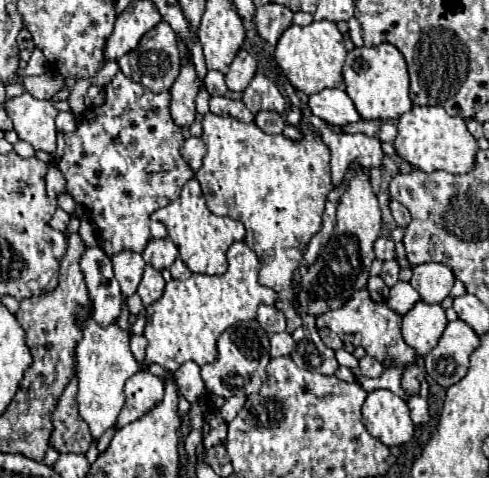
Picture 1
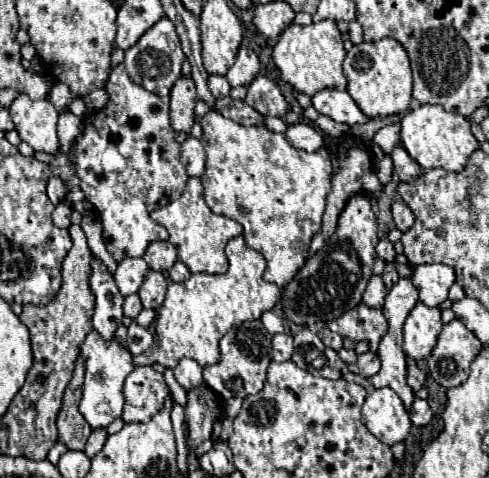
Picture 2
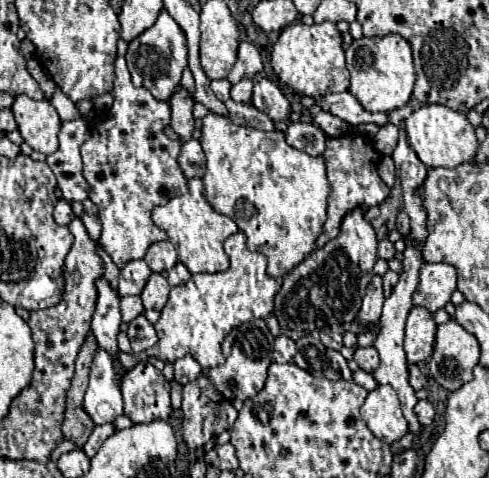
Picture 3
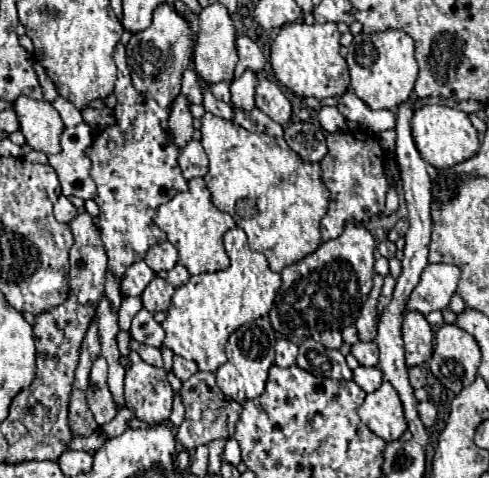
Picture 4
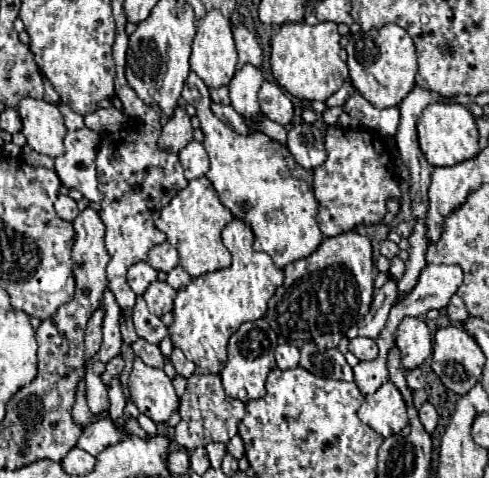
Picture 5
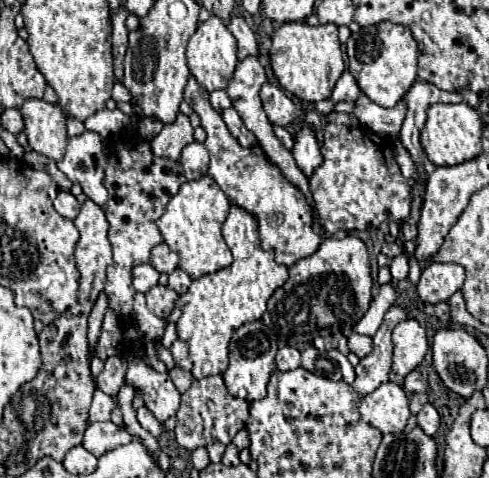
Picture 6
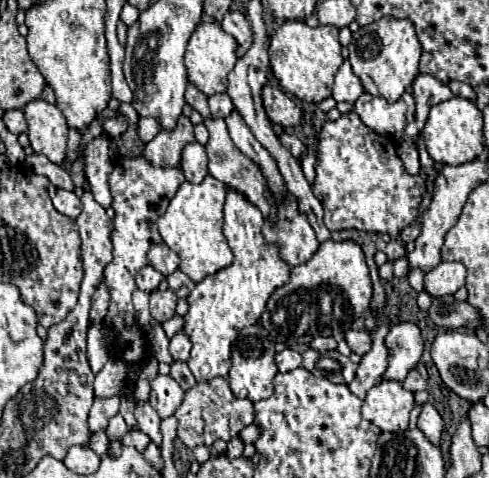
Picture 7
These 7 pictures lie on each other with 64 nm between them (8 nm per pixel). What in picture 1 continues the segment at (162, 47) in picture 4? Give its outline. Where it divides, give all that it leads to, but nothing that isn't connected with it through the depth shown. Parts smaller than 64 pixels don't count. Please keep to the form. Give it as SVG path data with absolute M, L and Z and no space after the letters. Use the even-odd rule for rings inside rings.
M160 22L156 24L150 32L146 32L140 38L140 44L136 48L136 52L128 52L118 60L120 70L134 82L146 86L152 92L162 92L162 90L170 90L170 86L174 84L176 76L180 74L180 50L178 50L178 38L176 32L170 28L168 22Z

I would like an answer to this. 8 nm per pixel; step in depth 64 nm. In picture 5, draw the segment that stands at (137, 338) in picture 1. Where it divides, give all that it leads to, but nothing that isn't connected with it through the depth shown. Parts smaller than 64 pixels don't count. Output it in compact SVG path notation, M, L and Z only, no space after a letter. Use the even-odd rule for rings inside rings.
M136 296L136 306L132 312L132 320L134 320L134 328L136 334L144 340L148 340L150 344L160 344L160 340L164 340L164 336L168 334L168 328L162 324L162 320L148 312L146 302L142 296Z

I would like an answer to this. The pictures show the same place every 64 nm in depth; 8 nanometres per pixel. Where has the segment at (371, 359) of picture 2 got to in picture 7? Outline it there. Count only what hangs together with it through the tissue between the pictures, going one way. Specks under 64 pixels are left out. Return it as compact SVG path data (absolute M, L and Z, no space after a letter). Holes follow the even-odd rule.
M350 330L350 332L346 332L346 342L348 342L350 350L356 352L358 356L364 356L372 348L372 338L364 330L358 330L358 332Z

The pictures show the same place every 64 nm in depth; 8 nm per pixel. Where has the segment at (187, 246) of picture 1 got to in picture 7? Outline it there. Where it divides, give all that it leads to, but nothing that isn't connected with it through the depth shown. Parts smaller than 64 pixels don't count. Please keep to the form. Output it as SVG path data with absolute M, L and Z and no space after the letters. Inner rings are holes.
M206 176L202 184L182 182L176 196L170 200L166 214L158 218L158 230L164 244L180 256L180 270L194 282L200 282L206 276L230 266L234 260L226 236L222 234L224 198L226 186L214 176Z

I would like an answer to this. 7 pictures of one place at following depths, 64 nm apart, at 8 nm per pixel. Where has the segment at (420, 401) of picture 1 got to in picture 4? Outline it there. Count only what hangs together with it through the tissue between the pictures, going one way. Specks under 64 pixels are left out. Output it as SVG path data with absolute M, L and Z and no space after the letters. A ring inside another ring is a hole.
M420 402L418 404L418 414L420 414L420 420L426 428L430 428L436 422L436 408L434 408L432 402Z

